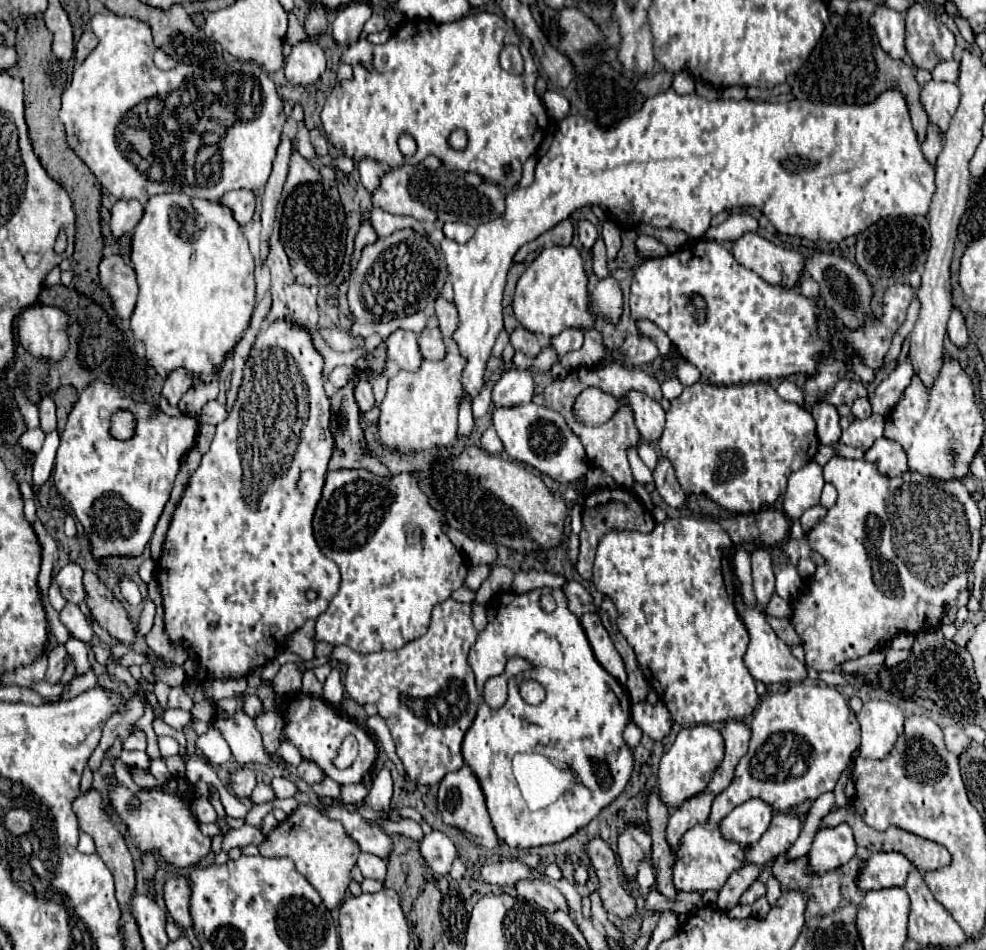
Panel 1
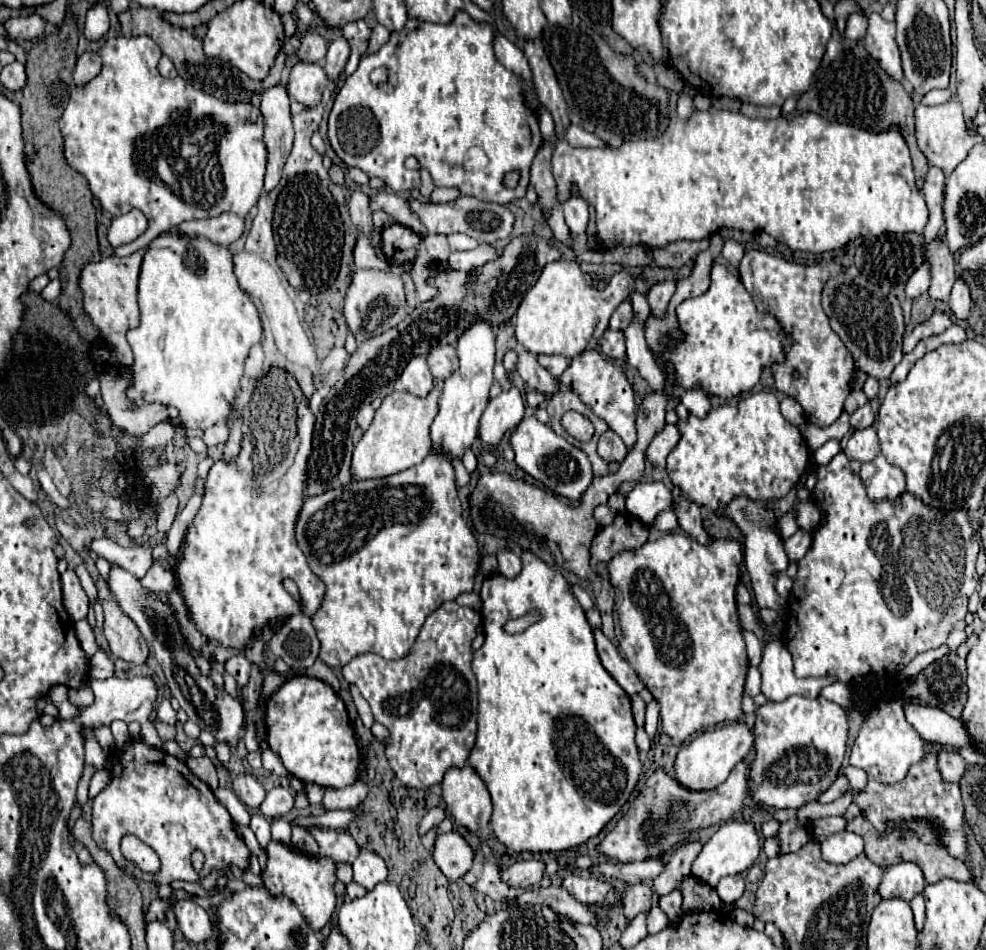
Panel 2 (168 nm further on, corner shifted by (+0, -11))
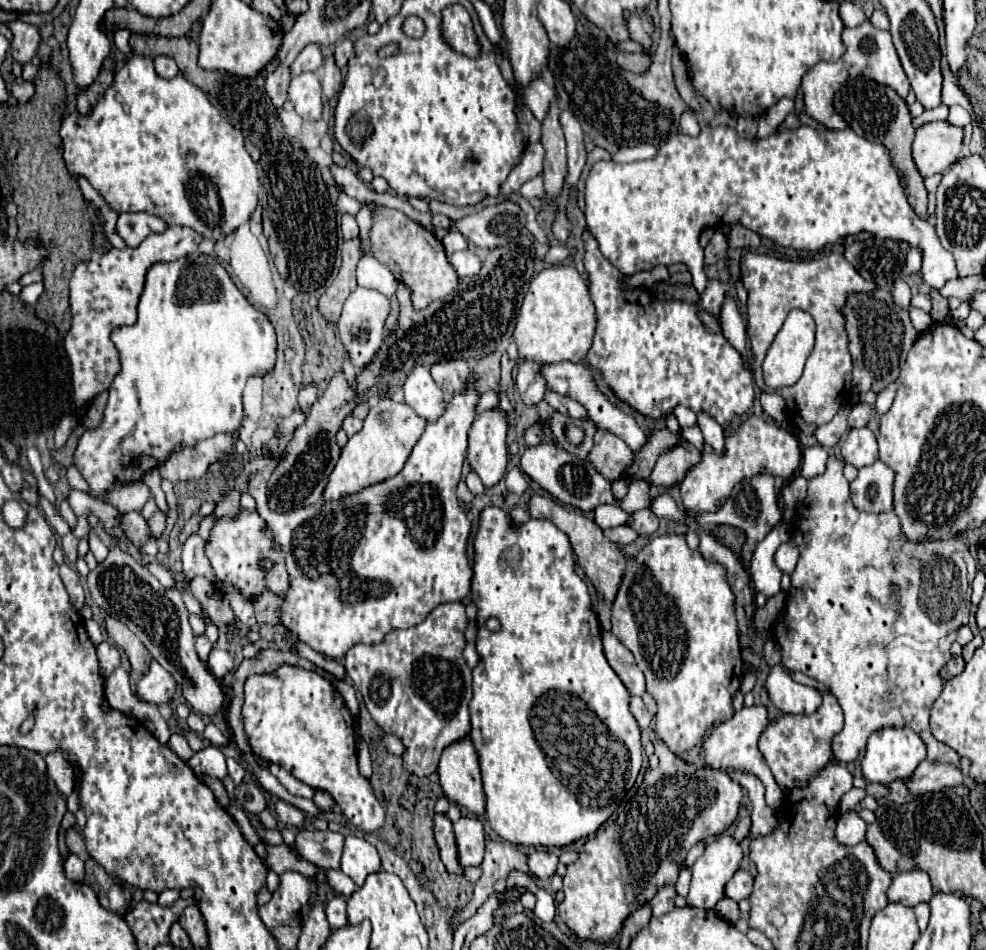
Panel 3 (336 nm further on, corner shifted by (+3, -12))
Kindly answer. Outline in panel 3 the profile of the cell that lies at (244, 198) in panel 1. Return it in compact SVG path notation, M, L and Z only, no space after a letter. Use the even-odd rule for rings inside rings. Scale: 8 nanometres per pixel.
M168 226L164 232L158 234L150 234L140 246L136 248L124 248L124 250L116 250L112 248L110 252L106 252L104 256L100 256L98 260L90 260L90 262L80 262L70 278L70 308L72 308L72 328L64 338L64 348L70 360L70 368L72 368L72 384L74 384L74 400L78 408L88 406L96 394L104 392L110 388L112 380L120 374L120 352L116 350L116 346L110 340L110 334L114 328L118 326L132 326L136 322L136 306L138 306L138 298L142 294L144 288L144 276L148 272L148 268L154 262L170 262L176 258L182 258L190 252L196 252L200 242L204 240L202 234L198 234L192 228L186 226Z

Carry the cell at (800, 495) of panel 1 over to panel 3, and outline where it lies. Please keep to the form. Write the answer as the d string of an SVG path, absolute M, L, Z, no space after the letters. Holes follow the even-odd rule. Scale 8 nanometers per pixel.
M776 526L756 548L752 560L750 560L750 578L754 582L754 588L762 592L764 596L774 596L780 592L780 578L782 570L774 564L774 554L782 542L790 540L786 526Z

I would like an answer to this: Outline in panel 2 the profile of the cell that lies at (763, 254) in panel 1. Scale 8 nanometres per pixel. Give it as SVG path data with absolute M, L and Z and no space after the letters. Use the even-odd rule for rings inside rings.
M747 251L739 265L741 281L755 299L759 311L773 315L785 335L793 341L785 349L785 361L771 365L775 389L797 399L807 421L813 421L817 427L829 427L843 413L843 403L851 393L851 379L855 371L851 353L831 329L829 319L821 309L823 285L839 273L843 273L843 265L839 263L799 265L773 257L765 251ZM793 371L799 373L797 379L791 375Z

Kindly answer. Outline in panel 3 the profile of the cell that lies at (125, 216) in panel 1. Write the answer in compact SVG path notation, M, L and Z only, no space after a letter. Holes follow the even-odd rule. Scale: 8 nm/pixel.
M134 212L134 214L120 214L116 222L118 236L126 242L126 246L134 248L138 246L148 234L162 232L166 228L166 222L146 214L146 212Z

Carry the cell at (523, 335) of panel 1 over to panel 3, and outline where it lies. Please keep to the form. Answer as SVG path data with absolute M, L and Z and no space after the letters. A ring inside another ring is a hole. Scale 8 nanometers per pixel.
M546 390L544 400L546 400L554 410L558 410L558 412L564 414L564 416L570 416L570 418L584 418L584 416L588 416L588 414L584 412L584 406L582 406L582 404L578 404L576 400L568 398L568 396L562 396L562 394L558 394L558 392Z

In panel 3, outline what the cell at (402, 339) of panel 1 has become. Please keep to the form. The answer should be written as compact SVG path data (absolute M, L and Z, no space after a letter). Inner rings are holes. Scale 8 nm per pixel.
M416 366L404 382L404 402L424 416L428 422L436 420L444 412L444 392L432 380L428 366Z

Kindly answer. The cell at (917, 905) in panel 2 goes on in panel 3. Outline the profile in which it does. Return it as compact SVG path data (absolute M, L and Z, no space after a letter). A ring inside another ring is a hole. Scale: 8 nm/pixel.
M918 904L914 906L914 914L918 918L918 926L920 926L920 932L924 932L924 928L928 926L928 918L930 918L930 910L928 910L928 904Z

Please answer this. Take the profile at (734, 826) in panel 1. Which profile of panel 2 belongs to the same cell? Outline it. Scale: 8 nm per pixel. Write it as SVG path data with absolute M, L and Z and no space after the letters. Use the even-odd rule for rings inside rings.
M729 821L729 823L721 825L721 829L703 845L703 851L697 855L697 859L691 867L691 875L697 877L699 881L705 881L709 887L715 889L721 877L747 871L755 863L759 849L761 849L759 847L759 833L753 823Z

